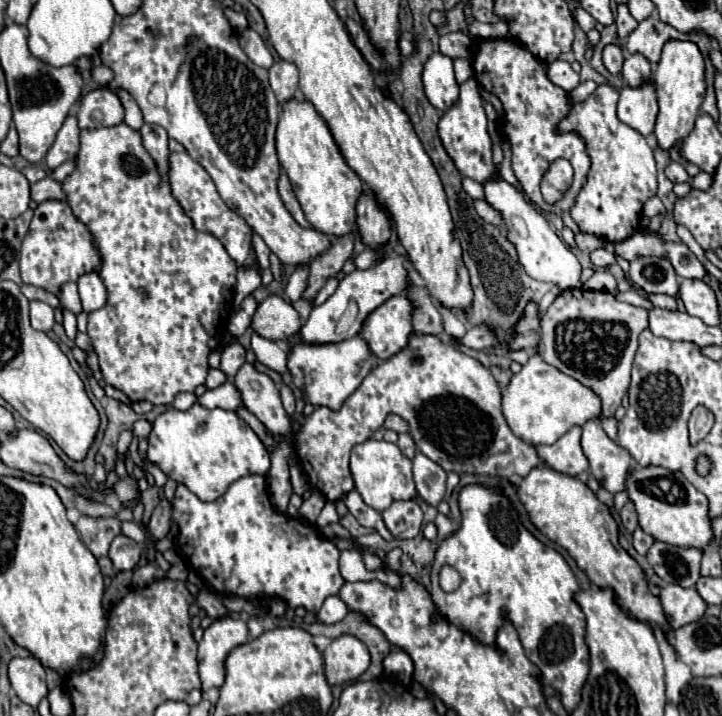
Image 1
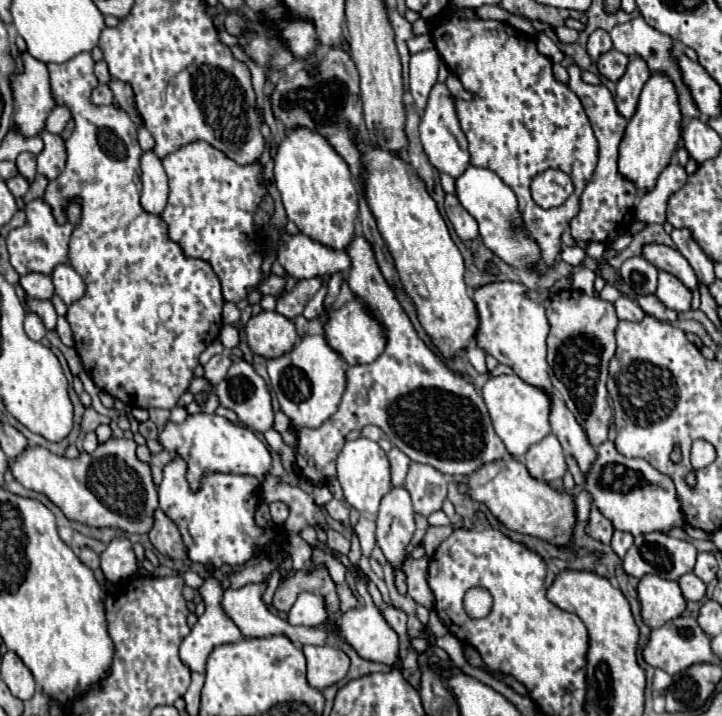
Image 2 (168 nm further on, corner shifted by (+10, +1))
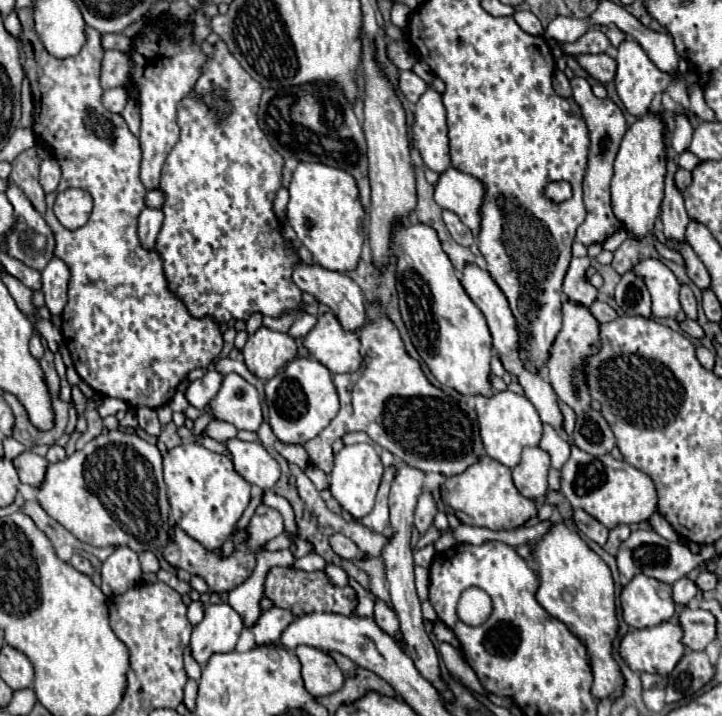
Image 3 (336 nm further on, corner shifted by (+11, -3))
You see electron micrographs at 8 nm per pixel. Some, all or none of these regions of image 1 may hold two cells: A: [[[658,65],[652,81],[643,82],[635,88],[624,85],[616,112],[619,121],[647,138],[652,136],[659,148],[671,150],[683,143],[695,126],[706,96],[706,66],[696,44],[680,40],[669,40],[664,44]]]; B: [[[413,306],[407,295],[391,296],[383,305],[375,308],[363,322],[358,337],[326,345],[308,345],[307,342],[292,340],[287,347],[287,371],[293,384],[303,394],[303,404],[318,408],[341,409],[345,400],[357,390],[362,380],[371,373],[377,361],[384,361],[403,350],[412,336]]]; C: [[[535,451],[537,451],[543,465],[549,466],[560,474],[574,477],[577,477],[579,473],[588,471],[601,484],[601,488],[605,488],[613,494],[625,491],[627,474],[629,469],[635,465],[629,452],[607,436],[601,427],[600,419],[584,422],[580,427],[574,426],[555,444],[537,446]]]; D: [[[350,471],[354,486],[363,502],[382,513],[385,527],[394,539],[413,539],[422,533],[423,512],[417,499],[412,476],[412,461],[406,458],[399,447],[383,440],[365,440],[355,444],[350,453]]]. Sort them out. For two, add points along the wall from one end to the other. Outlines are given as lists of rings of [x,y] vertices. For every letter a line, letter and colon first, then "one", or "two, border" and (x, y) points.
A: two, border (652, 81), (658, 108), (652, 135)
B: two, border (358, 337), (366, 343), (368, 349), (377, 360)
C: two, border (580, 427), (580, 448), (588, 462), (588, 470)
D: two, border (416, 498), (395, 500), (381, 512)

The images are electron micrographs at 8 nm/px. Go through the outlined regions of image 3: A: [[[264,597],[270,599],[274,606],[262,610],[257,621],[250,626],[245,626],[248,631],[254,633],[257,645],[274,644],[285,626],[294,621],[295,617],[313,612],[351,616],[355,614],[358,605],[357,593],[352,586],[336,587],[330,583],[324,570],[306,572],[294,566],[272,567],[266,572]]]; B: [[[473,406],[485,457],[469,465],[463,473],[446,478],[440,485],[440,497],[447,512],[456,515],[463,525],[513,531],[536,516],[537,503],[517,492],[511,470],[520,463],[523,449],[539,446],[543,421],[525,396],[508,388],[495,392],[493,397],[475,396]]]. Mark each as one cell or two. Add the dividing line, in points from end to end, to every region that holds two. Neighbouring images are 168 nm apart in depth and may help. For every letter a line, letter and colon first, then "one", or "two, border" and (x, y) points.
A: two, border (274, 606), (286, 608), (295, 616)
B: two, border (485, 457), (497, 460), (510, 470)

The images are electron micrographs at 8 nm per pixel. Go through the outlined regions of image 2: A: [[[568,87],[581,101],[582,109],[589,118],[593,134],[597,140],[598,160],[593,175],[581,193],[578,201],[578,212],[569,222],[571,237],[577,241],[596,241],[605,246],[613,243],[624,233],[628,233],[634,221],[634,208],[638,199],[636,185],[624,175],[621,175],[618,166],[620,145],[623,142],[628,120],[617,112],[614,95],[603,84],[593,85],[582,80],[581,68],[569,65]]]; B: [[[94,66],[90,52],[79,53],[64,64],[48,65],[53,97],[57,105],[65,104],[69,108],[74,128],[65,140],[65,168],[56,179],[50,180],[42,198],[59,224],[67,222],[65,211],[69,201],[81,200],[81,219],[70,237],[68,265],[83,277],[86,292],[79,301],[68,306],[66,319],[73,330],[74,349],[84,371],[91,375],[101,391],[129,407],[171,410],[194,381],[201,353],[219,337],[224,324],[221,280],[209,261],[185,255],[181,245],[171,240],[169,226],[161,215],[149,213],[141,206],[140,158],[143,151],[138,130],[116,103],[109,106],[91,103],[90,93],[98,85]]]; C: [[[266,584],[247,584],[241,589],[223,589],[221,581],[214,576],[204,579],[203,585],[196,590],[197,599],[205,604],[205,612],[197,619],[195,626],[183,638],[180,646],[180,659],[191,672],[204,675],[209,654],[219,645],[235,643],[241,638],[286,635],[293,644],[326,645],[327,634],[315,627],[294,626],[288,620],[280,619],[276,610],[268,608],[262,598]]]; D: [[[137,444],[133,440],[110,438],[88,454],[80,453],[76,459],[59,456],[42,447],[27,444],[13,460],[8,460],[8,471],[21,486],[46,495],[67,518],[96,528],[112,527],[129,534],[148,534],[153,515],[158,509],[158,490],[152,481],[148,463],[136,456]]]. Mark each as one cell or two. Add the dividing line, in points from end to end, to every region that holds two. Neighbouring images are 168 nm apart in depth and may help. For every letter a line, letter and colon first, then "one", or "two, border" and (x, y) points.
A: one
B: one
C: two, border (224, 590), (220, 601), (221, 610), (244, 637)
D: one

